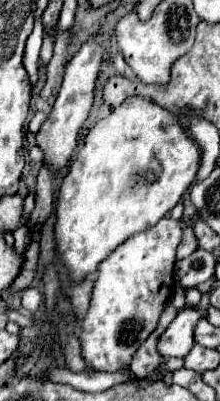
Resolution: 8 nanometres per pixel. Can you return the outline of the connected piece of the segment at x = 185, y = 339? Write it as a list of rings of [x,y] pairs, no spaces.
[[[184,307],[174,321],[168,325],[168,329],[160,335],[158,339],[158,353],[162,355],[162,359],[170,359],[170,357],[186,357],[188,351],[194,345],[194,325],[204,317],[202,311],[194,309],[194,307]]]

